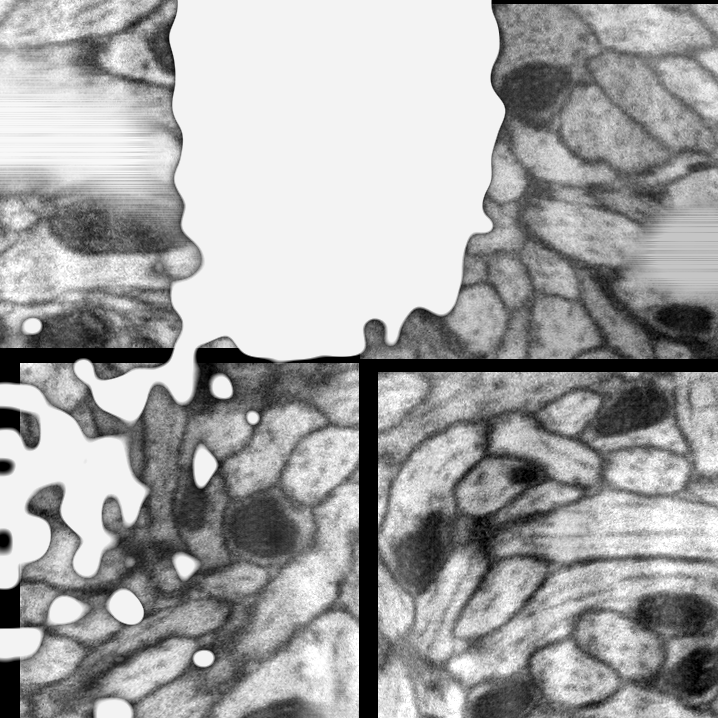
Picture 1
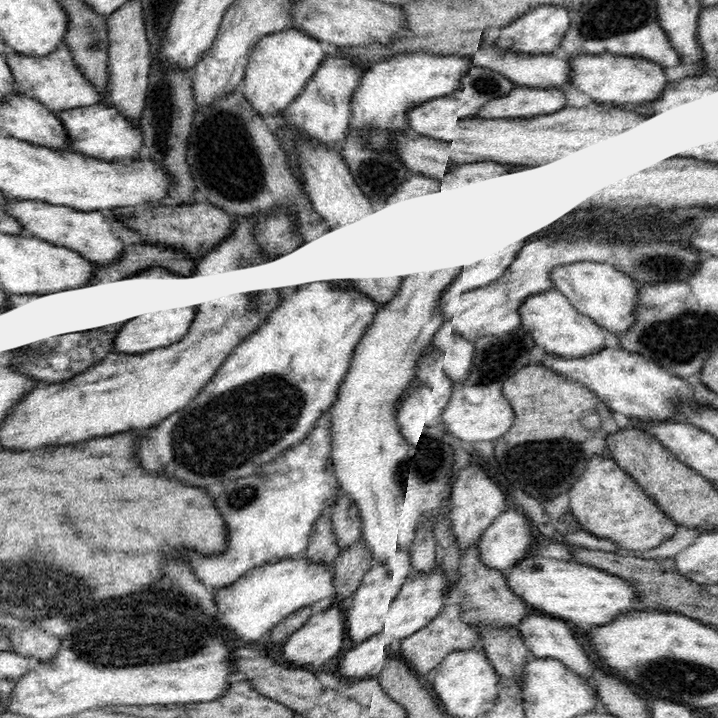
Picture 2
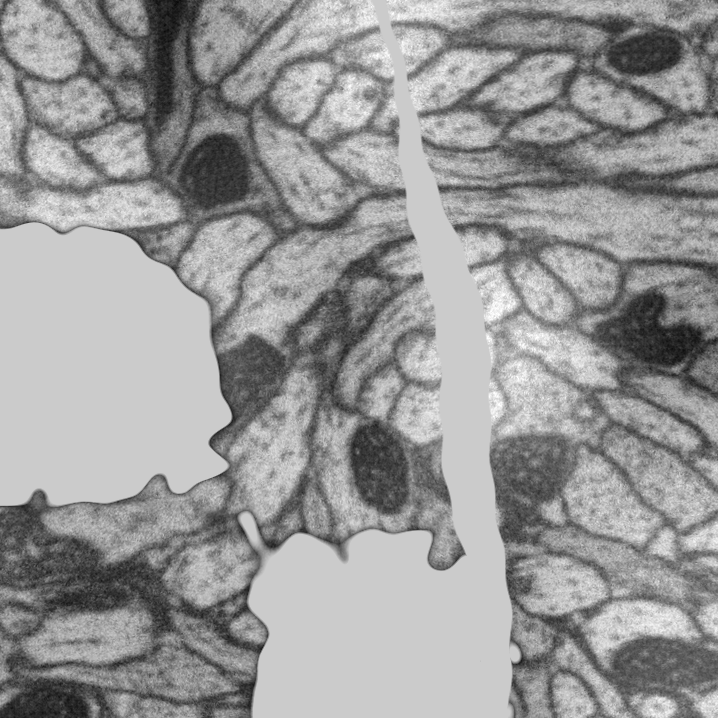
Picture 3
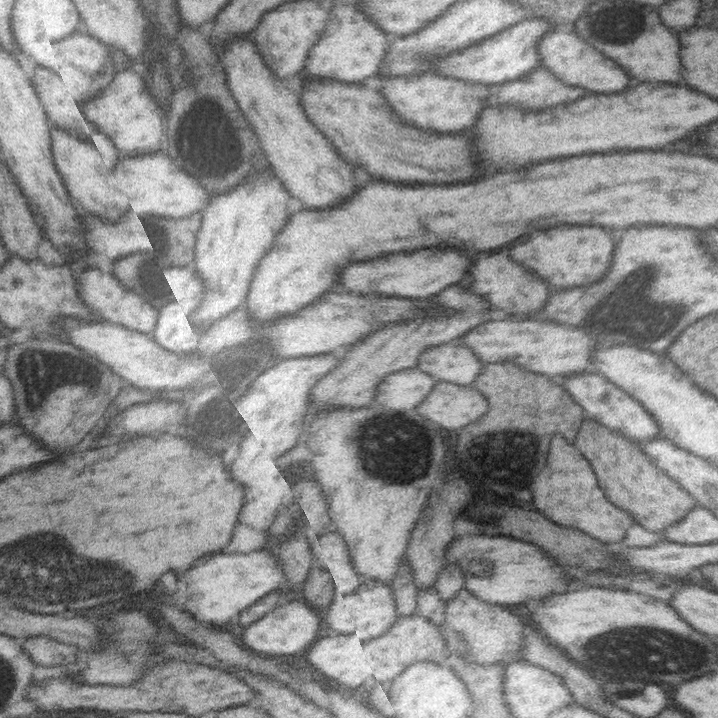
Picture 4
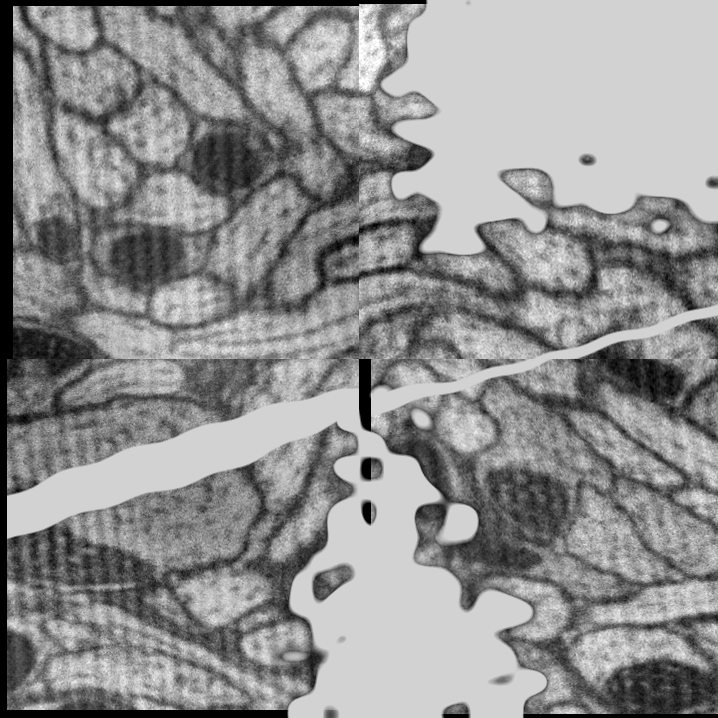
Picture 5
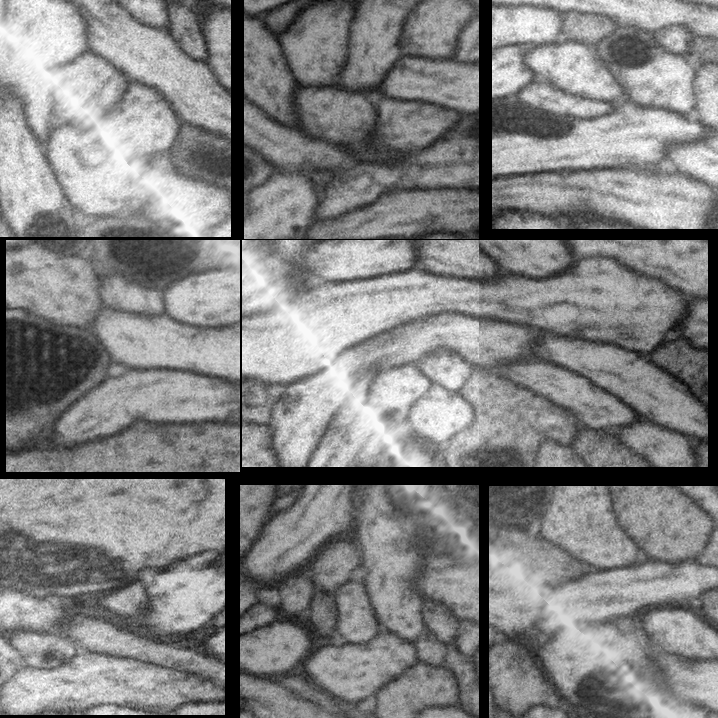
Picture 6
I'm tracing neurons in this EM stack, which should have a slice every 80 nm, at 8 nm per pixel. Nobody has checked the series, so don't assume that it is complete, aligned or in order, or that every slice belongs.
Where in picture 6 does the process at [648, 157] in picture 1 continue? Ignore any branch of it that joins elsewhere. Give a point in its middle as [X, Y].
[581, 519]

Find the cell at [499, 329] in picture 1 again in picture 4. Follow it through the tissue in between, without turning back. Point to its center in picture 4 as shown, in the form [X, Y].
[428, 696]

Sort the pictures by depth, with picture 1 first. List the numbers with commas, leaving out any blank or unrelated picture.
1, 2, 3, 4, 5, 6

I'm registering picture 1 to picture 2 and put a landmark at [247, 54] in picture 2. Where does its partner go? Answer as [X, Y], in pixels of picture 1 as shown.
[291, 447]

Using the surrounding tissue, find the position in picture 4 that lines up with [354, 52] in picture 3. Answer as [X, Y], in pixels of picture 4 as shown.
[349, 3]

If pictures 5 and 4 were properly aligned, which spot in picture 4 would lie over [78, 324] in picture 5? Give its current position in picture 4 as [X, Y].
[99, 347]

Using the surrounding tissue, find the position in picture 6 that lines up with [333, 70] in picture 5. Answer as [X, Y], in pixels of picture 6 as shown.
[330, 72]

